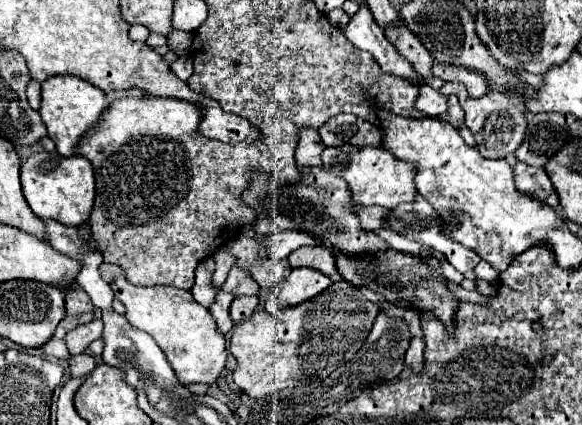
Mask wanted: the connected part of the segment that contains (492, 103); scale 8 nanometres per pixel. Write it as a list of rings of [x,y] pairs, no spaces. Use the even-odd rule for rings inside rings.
[[[486,93],[480,99],[466,99],[462,107],[466,111],[466,125],[474,133],[476,149],[482,153],[482,157],[504,159],[522,145],[526,133],[526,117],[506,95]]]

